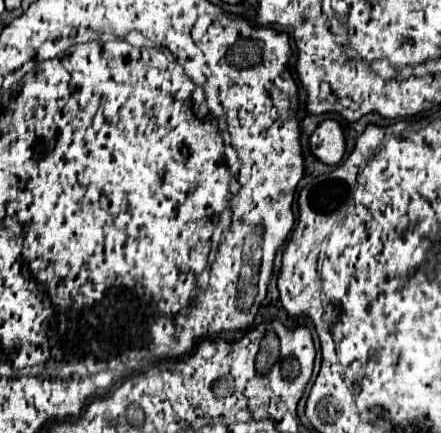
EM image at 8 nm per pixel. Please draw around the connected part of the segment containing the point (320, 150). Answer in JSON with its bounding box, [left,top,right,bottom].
[308,119,344,165]

